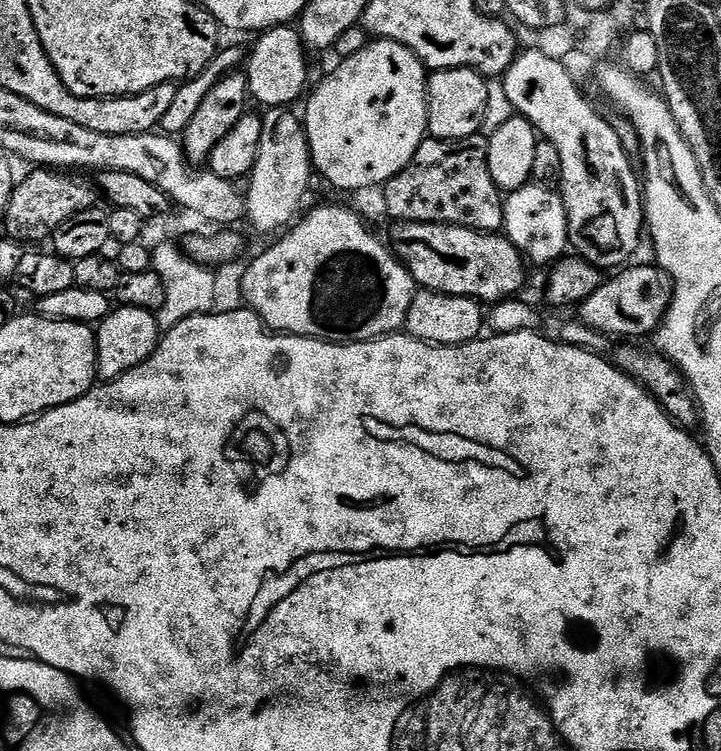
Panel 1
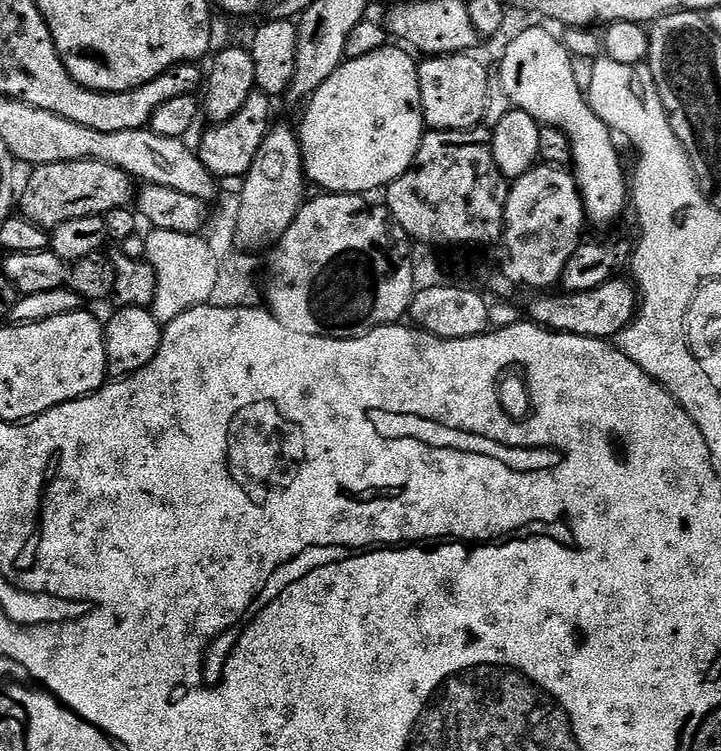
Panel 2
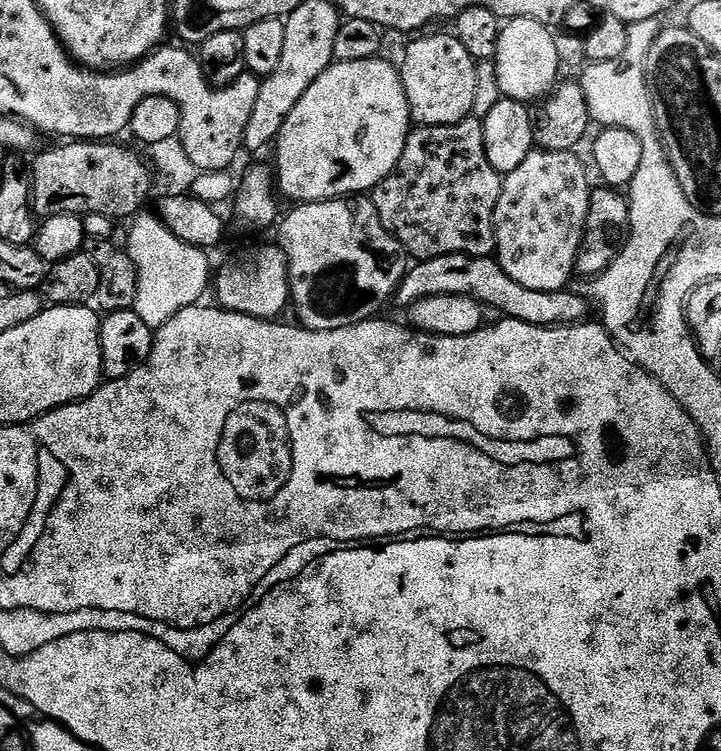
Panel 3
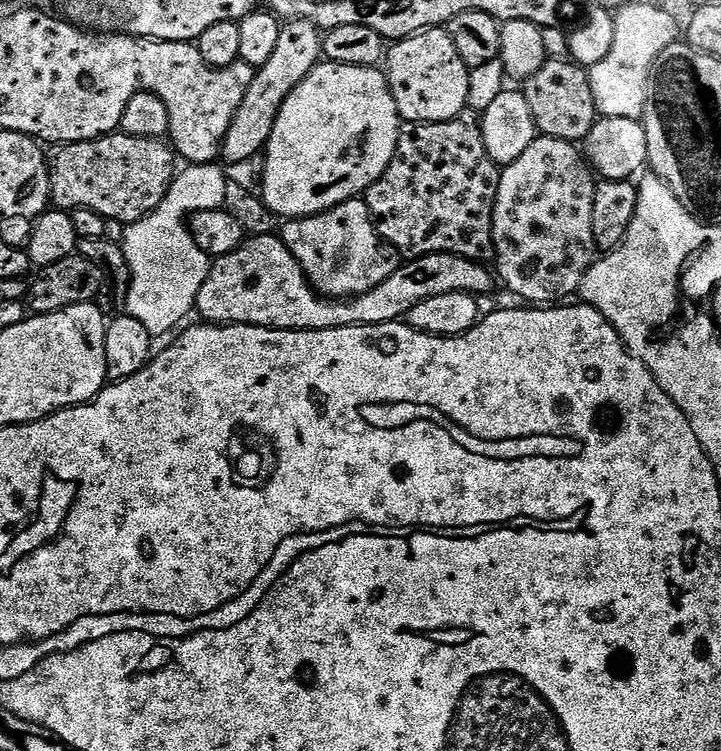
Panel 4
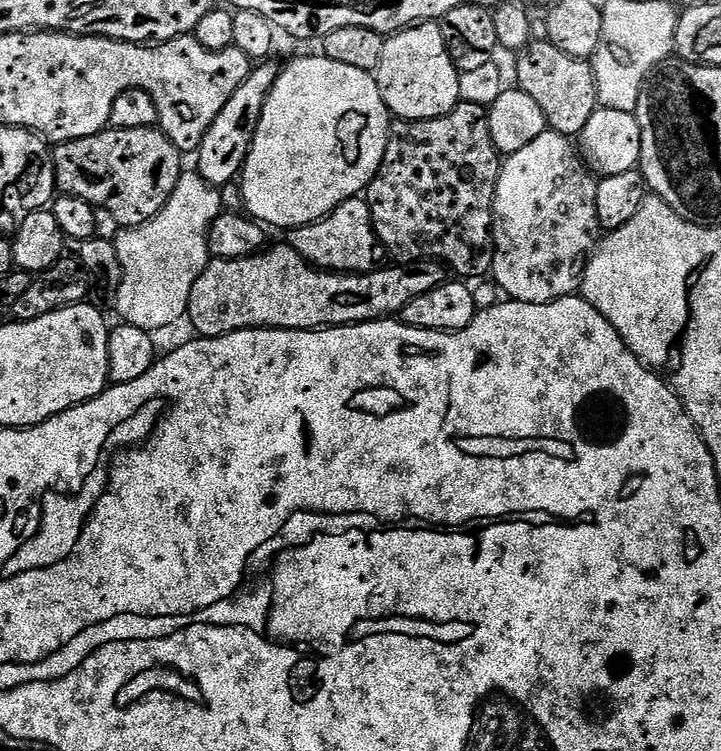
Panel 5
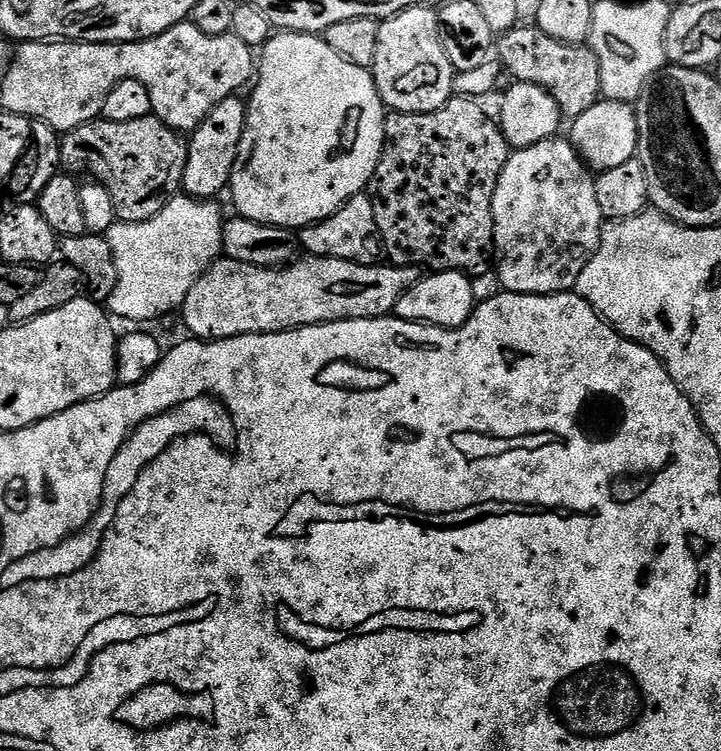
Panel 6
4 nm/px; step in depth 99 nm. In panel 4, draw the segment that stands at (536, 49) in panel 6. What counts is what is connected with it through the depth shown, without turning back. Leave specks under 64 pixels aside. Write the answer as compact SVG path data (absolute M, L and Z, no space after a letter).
M570 58L545 60L543 66L533 76L523 81L522 91L534 114L537 133L541 136L583 142L594 130L598 113L594 102L594 90L590 86L589 69L575 64Z

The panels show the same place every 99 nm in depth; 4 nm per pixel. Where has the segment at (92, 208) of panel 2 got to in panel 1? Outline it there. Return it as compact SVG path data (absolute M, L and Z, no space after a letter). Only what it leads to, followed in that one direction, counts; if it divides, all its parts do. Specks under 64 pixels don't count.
M32 170L24 181L12 190L8 208L2 213L4 228L9 237L29 246L36 246L39 240L55 237L56 231L80 212L88 212L98 204L98 192L84 180L75 180L75 175L60 170Z

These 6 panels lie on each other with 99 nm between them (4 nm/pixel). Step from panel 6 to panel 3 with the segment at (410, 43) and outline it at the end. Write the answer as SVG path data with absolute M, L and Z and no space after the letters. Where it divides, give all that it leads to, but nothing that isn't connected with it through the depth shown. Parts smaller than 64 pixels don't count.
M420 34L415 37L416 40L408 49L404 52L404 61L399 61L398 67L400 70L400 77L404 83L404 89L406 90L406 98L408 99L408 105L412 111L413 121L417 125L429 128L430 126L446 126L447 124L457 124L463 120L469 119L473 115L472 107L474 106L474 98L478 89L478 74L476 73L478 61L472 57L472 55L466 51L466 46L462 46L462 42L458 42L458 38L454 34L448 34L448 36L424 36L428 34Z

